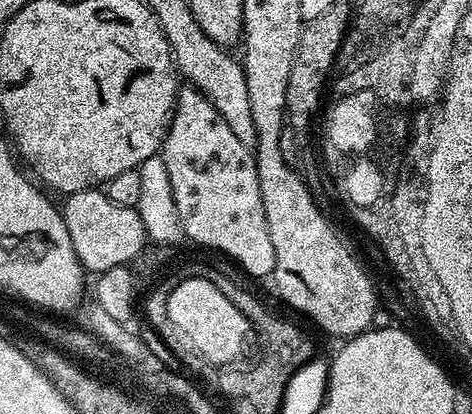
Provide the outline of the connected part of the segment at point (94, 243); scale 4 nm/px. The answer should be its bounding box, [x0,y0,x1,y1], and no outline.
[62,189,149,276]

